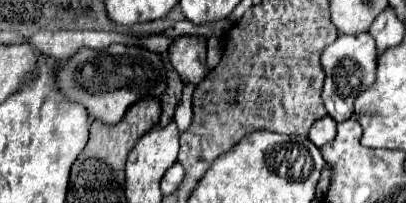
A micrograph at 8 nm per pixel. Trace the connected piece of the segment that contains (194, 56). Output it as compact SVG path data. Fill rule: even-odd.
M179 36L169 46L169 60L185 82L201 82L207 76L205 36Z

